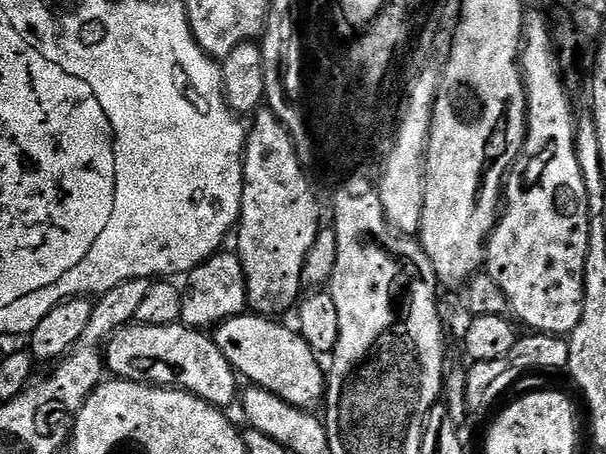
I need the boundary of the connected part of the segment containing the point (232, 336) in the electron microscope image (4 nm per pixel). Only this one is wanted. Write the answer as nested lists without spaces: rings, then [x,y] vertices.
[[[244,313],[227,319],[214,328],[215,344],[225,353],[231,368],[248,384],[264,387],[269,393],[281,397],[289,405],[315,409],[327,391],[320,356],[306,343],[298,330],[282,327],[274,318]]]

